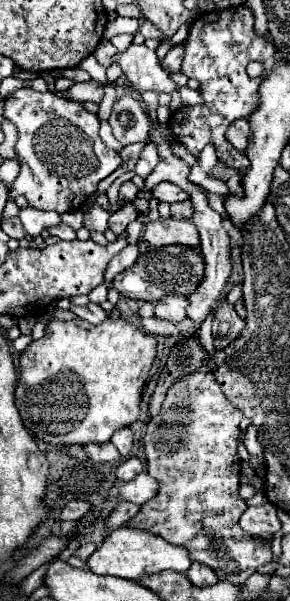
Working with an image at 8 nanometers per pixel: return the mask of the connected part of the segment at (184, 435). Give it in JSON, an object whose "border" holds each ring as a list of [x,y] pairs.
{"border":[[[194,371],[190,375],[182,375],[166,393],[162,409],[156,417],[150,419],[144,437],[144,453],[146,453],[146,469],[158,481],[160,489],[152,501],[146,501],[140,511],[126,523],[128,527],[144,529],[164,537],[168,543],[184,545],[190,553],[190,559],[202,565],[208,565],[216,571],[216,577],[228,581],[232,585],[242,585],[256,569],[264,563],[272,561],[272,541],[264,541],[260,537],[248,535],[238,519],[246,511],[246,501],[238,495],[240,489],[240,457],[238,457],[238,437],[242,413],[226,401],[220,385],[216,383],[212,373]]]}

